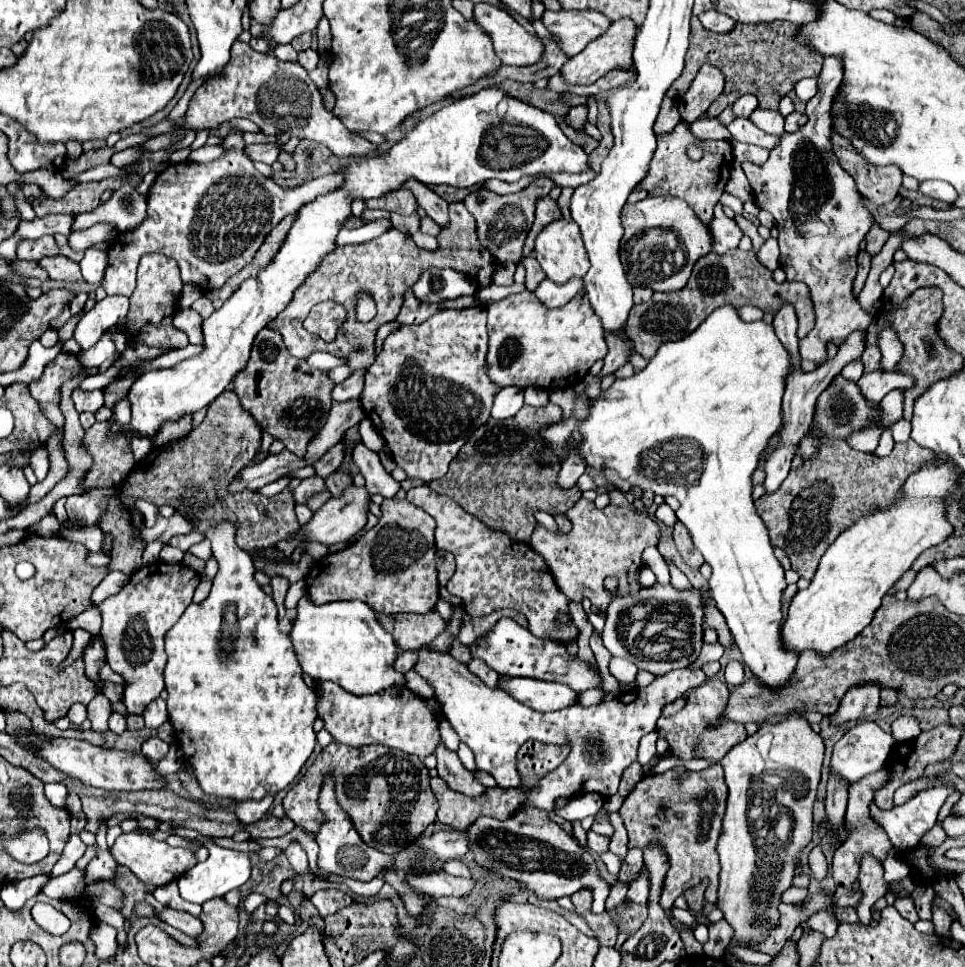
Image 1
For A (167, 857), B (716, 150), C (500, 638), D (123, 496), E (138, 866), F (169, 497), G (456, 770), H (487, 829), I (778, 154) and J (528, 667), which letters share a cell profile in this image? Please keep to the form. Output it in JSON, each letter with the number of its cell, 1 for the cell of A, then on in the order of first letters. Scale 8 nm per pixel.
{"A":1,"B":2,"C":3,"D":4,"E":1,"F":4,"G":5,"H":6,"I":7,"J":3}

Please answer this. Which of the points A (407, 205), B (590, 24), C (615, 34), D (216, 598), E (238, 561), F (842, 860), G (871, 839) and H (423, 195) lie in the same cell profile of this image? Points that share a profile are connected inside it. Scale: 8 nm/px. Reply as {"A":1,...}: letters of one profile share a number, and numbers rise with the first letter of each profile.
{"A":1,"B":2,"C":3,"D":4,"E":4,"F":5,"G":5,"H":6}

